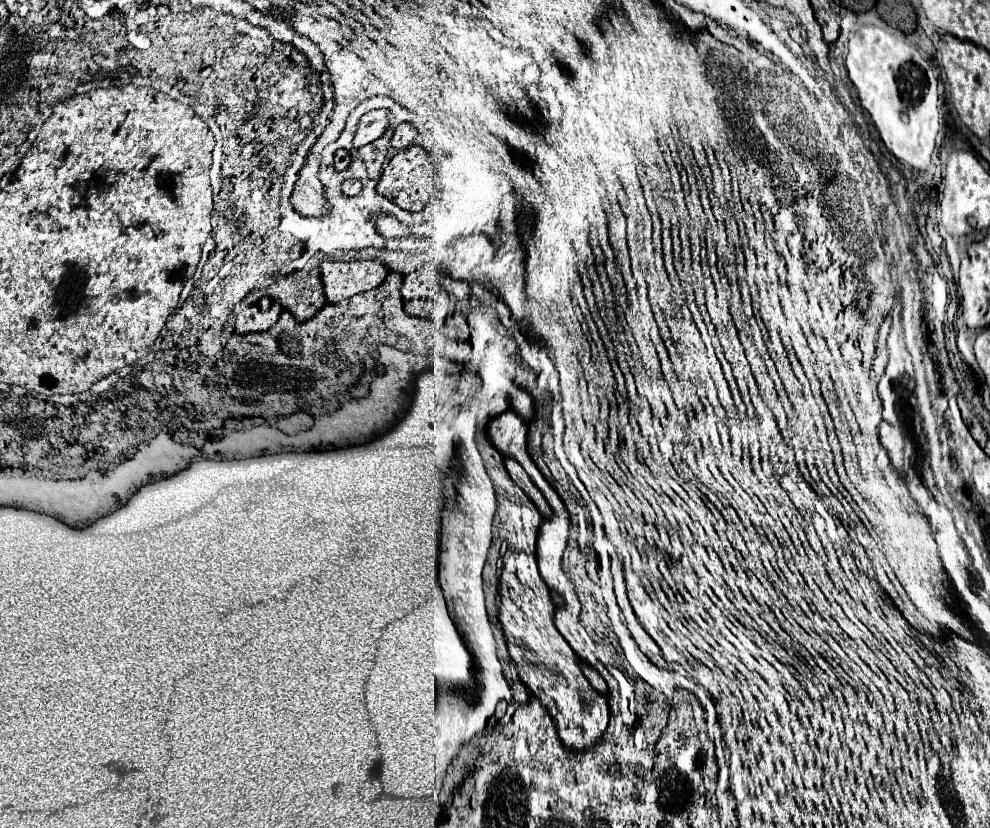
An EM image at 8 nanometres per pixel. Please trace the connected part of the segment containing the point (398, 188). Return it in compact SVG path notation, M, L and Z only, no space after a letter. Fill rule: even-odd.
M411 145L403 151L399 151L391 161L389 165L385 167L383 175L381 175L381 181L377 183L377 191L391 199L393 203L397 203L401 209L405 211L423 211L425 203L429 201L429 197L433 195L435 191L435 173L433 173L433 167L431 167L431 159L429 155L423 151L423 147L419 145ZM429 181L429 185L427 185Z

